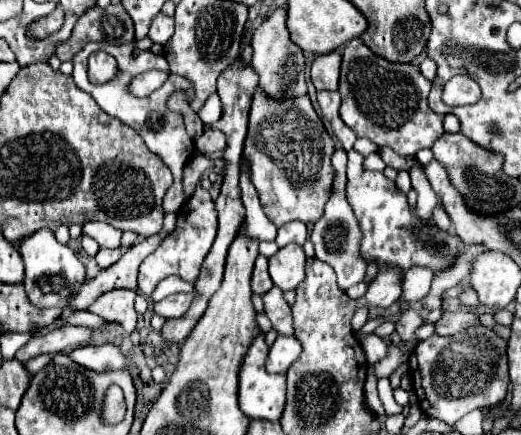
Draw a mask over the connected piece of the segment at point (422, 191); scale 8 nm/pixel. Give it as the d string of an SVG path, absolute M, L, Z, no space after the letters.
M418 162L409 171L412 187L417 192L416 212L426 222L434 224L432 208L438 204L438 196L433 191L423 166Z

